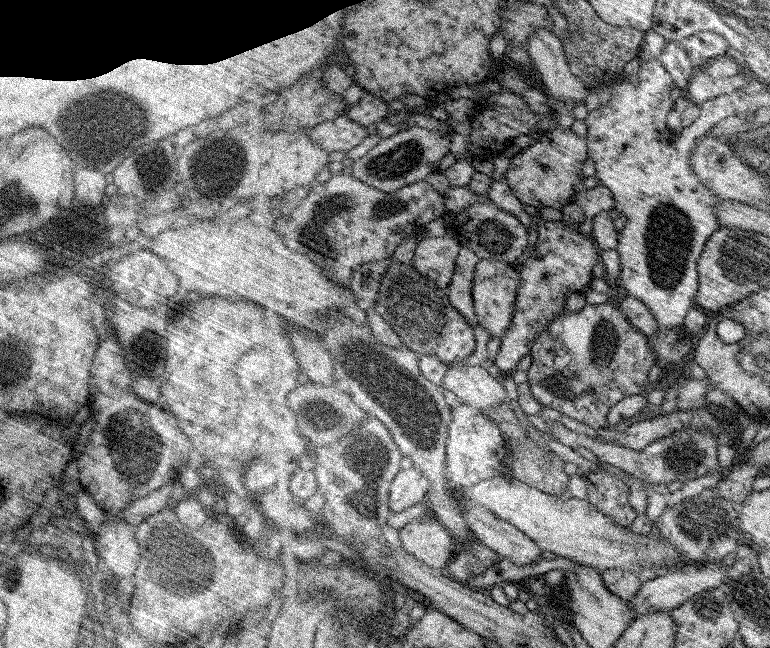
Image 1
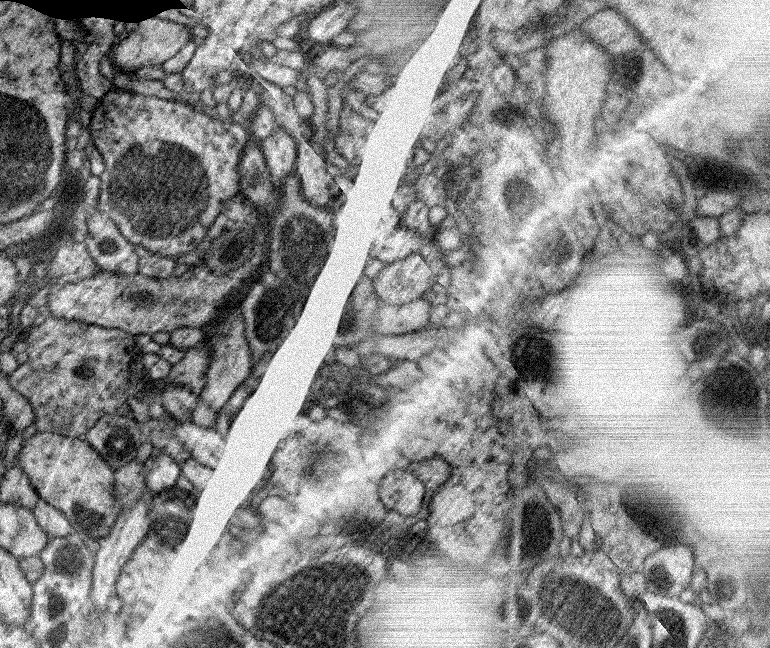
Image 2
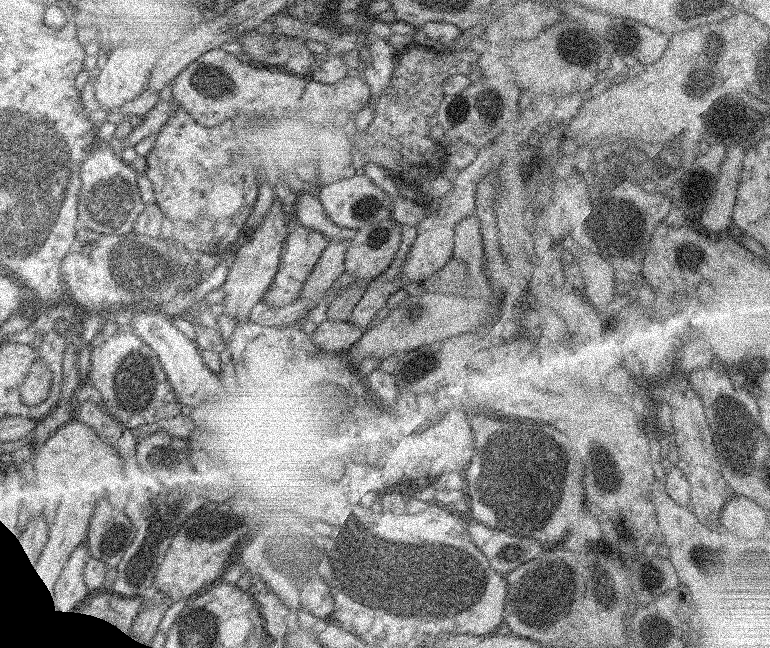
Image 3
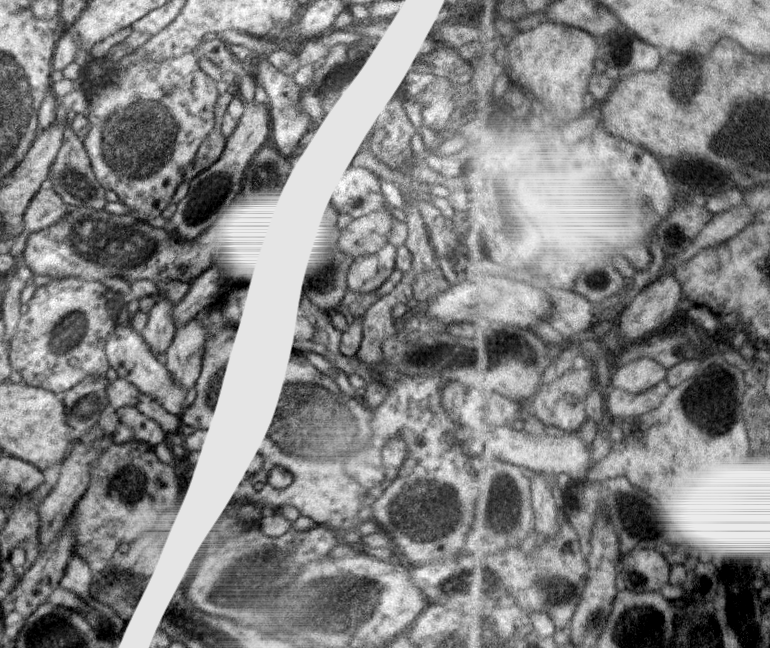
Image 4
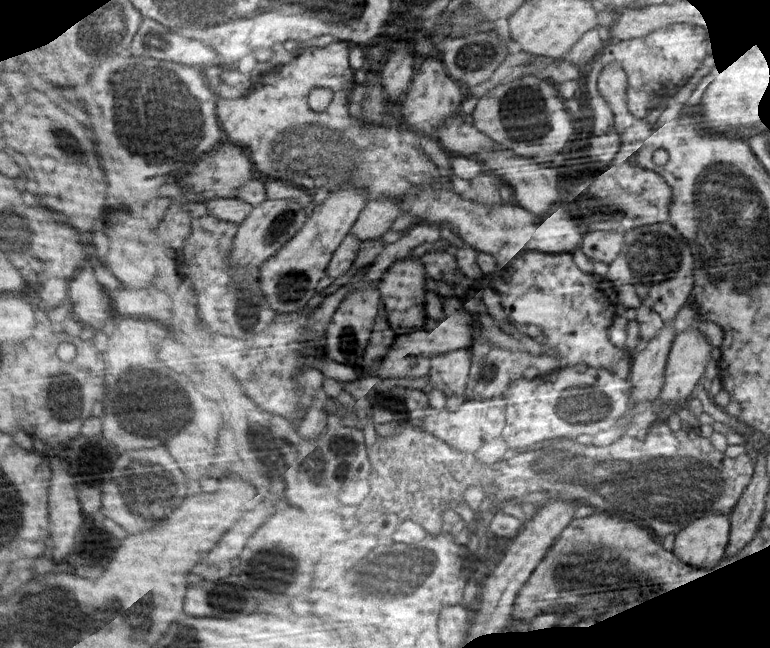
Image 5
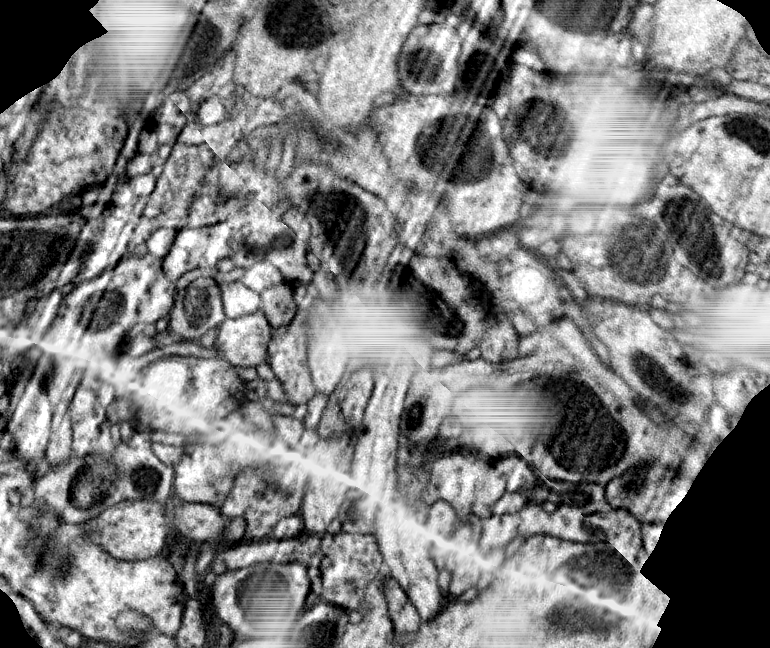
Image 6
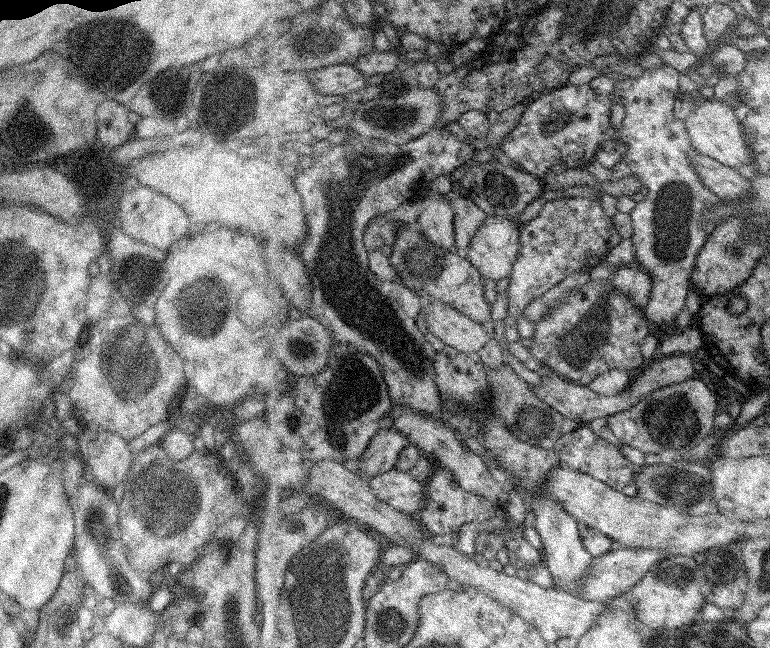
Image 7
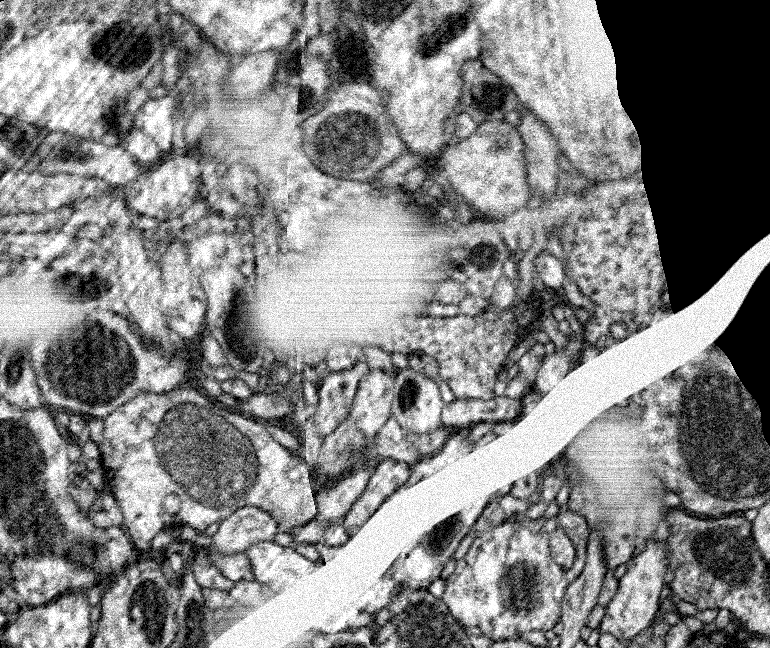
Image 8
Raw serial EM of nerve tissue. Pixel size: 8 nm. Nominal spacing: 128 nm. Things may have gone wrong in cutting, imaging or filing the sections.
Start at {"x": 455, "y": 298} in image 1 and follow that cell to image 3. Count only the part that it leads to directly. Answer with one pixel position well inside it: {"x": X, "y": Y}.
{"x": 335, "y": 160}

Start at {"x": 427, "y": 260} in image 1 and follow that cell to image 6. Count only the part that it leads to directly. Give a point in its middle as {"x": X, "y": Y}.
{"x": 278, "y": 305}

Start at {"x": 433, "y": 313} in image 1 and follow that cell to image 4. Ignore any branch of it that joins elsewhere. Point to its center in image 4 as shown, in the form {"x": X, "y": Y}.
{"x": 88, "y": 244}

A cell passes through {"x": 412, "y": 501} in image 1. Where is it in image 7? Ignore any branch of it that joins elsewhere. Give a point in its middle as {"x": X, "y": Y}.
{"x": 380, "y": 455}

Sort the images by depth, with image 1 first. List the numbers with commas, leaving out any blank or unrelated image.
1, 7, 6, 5, 3, 8, 4, 2

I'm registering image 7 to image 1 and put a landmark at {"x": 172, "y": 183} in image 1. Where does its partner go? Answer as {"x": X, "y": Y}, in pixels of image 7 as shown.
{"x": 185, "y": 118}

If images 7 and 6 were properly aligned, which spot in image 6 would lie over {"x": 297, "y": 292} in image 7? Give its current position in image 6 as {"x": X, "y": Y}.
{"x": 386, "y": 210}

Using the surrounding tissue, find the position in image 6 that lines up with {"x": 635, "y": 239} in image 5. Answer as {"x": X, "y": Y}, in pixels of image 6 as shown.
{"x": 126, "y": 489}

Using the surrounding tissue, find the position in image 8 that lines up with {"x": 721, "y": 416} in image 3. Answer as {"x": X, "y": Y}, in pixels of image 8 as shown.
{"x": 75, "y": 160}

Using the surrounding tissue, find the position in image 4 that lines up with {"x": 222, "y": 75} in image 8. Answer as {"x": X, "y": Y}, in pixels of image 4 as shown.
{"x": 666, "y": 317}

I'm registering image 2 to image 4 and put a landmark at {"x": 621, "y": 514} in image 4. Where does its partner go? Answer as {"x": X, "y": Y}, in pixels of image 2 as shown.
{"x": 641, "y": 520}

